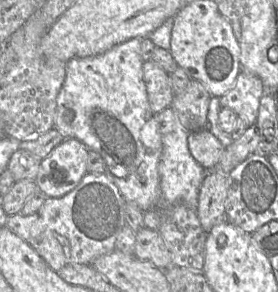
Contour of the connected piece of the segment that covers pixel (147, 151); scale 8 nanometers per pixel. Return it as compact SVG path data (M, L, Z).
M132 38L104 53L72 58L65 64L65 80L57 95L54 128L65 138L75 138L89 150L98 152L106 164L105 173L118 187L127 202L136 204L142 211L160 204L161 189L159 161L162 153L162 134L152 111L143 79L140 38Z

